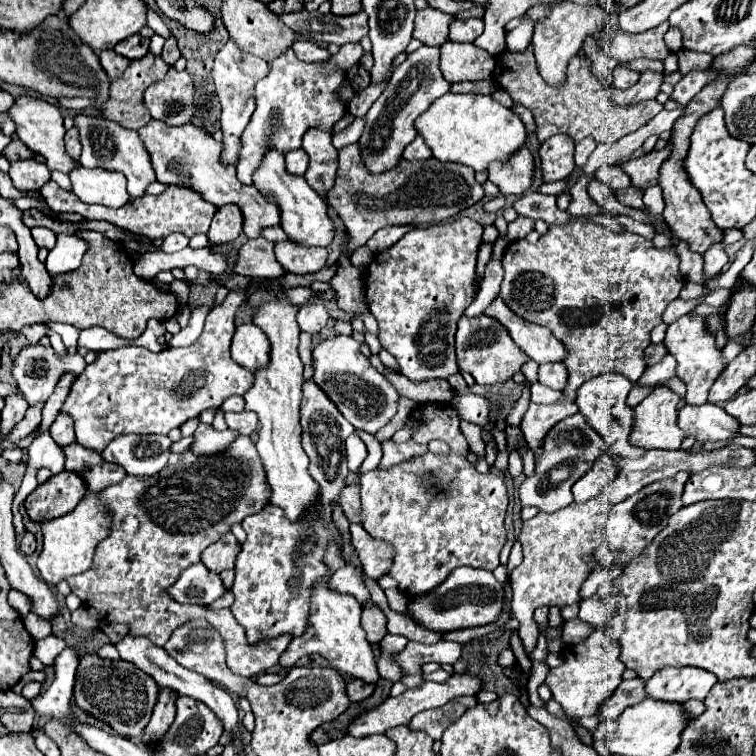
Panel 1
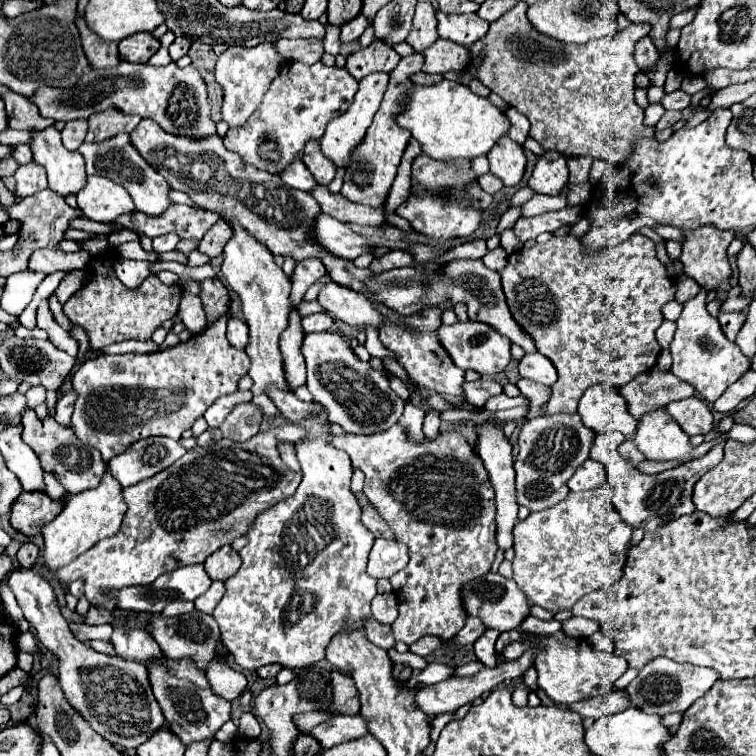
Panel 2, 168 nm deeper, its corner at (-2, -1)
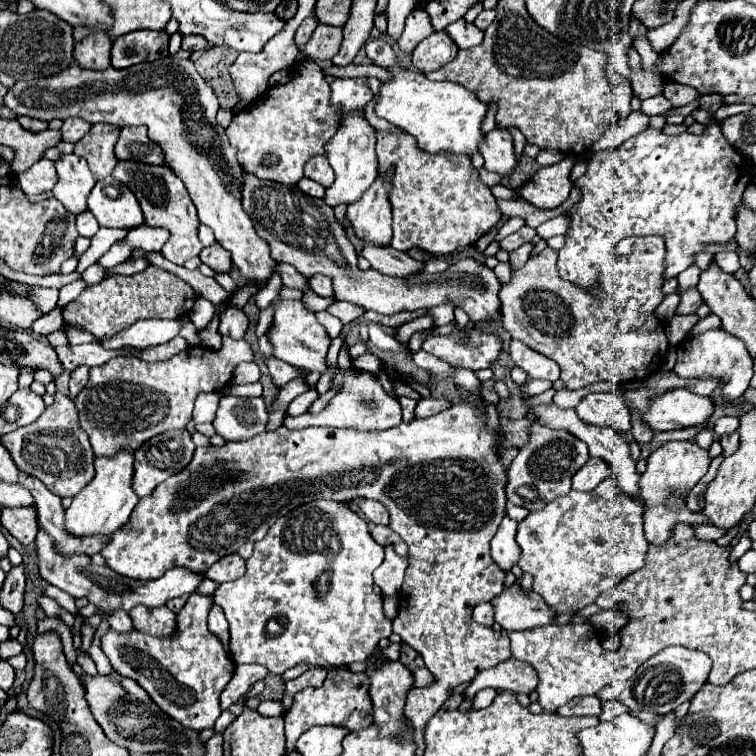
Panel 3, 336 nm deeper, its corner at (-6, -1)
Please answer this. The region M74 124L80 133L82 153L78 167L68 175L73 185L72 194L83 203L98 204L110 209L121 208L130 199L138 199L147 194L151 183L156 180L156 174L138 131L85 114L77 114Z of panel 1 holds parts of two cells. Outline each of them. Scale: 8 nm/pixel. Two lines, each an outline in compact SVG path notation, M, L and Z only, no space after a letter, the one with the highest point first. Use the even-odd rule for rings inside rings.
M77 114L74 126L80 133L82 153L78 164L85 168L101 167L106 171L122 173L126 178L127 194L130 199L138 199L147 194L151 183L156 180L155 170L145 144L139 138L138 131L125 129L115 122L108 122L98 116Z
M78 165L68 176L73 185L72 194L77 196L83 203L118 209L130 201L129 194L127 194L126 178L122 173L106 171L101 167L85 168Z

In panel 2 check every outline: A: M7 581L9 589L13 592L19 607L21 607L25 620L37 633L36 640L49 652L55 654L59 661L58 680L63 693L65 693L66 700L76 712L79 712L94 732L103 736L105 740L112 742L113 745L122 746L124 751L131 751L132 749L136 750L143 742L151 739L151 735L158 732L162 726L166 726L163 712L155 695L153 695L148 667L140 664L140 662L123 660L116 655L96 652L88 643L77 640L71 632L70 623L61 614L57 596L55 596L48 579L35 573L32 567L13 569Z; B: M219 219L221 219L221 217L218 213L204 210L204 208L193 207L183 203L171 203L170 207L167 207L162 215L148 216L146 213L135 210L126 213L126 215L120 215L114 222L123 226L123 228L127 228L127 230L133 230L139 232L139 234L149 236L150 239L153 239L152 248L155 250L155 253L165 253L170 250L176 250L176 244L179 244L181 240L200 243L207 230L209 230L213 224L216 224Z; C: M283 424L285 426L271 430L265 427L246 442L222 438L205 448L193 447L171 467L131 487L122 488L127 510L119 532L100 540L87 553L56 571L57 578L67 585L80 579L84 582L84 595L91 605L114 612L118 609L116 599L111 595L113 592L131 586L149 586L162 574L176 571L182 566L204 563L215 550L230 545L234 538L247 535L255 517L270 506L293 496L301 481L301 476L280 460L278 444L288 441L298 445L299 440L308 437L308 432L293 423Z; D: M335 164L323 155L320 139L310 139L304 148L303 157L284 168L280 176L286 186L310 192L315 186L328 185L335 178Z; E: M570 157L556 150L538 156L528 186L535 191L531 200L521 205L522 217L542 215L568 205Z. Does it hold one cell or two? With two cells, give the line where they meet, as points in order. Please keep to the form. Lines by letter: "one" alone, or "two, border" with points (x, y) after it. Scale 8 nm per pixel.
A: one
B: two, border (152, 238), (156, 235), (173, 232), (181, 239)
C: one
D: two, border (302, 159), (301, 161), (318, 184)
E: two, border (568, 184), (558, 194), (536, 193)

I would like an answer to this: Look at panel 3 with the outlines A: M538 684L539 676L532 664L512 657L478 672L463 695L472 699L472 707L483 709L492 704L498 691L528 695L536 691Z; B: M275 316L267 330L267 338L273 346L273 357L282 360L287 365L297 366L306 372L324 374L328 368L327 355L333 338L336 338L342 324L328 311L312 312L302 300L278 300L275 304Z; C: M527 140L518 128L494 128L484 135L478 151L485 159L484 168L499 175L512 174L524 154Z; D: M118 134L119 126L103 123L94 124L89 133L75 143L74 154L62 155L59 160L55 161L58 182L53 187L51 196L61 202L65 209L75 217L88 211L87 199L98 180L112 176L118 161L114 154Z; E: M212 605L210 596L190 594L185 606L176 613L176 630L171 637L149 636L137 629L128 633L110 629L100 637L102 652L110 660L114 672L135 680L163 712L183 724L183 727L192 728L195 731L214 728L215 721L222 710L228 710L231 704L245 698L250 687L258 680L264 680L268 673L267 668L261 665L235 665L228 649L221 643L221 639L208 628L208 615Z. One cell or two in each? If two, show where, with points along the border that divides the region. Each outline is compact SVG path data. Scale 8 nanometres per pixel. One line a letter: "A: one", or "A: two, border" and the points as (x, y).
A: two, border (498, 690), (493, 687), (483, 688), (471, 698)
B: two, border (316, 313), (316, 319), (324, 331), (332, 338)
C: two, border (508, 129), (513, 143), (514, 156), (518, 160)
D: two, border (73, 154), (79, 155), (86, 161), (88, 168), (97, 181)
E: two, border (236, 665), (234, 672), (218, 698), (219, 706), (222, 709)

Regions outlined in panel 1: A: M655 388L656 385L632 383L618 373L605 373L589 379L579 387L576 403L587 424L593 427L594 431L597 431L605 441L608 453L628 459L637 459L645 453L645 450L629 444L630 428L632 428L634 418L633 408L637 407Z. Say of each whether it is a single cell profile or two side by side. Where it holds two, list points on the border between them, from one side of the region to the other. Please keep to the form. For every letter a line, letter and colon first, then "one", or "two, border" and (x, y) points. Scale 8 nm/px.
A: two, border (633, 383), (625, 399), (632, 408)

